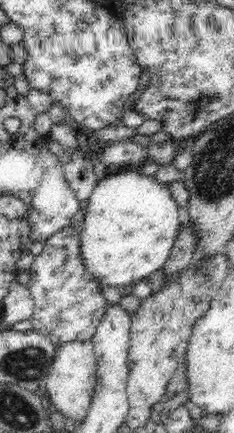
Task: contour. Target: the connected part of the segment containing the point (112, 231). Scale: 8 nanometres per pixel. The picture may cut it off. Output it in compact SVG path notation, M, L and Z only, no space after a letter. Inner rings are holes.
M139 169L121 170L99 180L88 200L79 242L83 263L99 284L115 287L133 284L165 266L185 221L184 210L175 201L169 185L159 183L153 176L143 175Z

